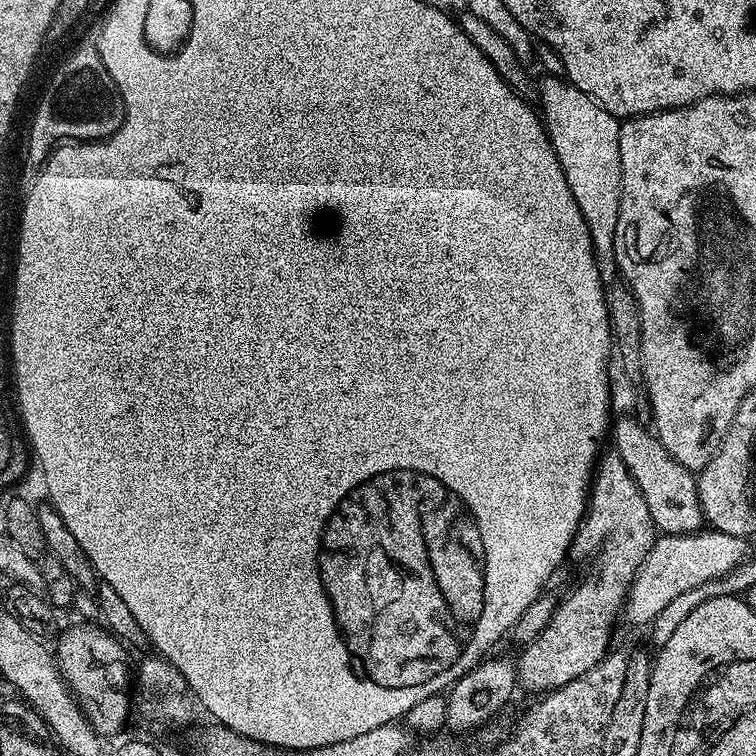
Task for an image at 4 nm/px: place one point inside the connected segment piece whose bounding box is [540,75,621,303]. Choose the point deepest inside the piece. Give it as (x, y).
(584, 136)

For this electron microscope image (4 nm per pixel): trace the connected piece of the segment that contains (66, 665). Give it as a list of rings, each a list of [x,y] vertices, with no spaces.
[[[76,622],[73,628],[68,628],[60,636],[60,645],[54,648],[54,659],[60,675],[63,676],[68,688],[76,697],[83,713],[85,720],[91,724],[92,729],[101,736],[108,738],[112,736],[128,720],[128,708],[133,707],[134,676],[128,672],[128,652],[119,639],[112,632],[97,626],[92,622]]]

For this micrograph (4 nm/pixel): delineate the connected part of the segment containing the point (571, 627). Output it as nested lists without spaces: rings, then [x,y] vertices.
[[[608,450],[597,459],[594,465],[594,475],[590,485],[590,495],[584,509],[584,518],[580,522],[580,529],[572,540],[571,555],[592,556],[596,552],[596,561],[592,569],[584,576],[584,581],[569,594],[561,599],[556,606],[554,618],[534,638],[534,642],[523,645],[521,656],[516,660],[516,679],[521,689],[528,692],[547,694],[557,692],[562,686],[574,682],[586,670],[590,670],[610,651],[608,643],[612,640],[612,627],[616,619],[621,619],[624,602],[628,599],[628,591],[632,588],[632,579],[638,574],[642,562],[646,562],[646,554],[654,546],[658,533],[654,518],[650,518],[650,506],[646,506],[646,498],[642,498],[642,490],[634,482],[630,470],[626,470],[626,462],[615,450]]]

